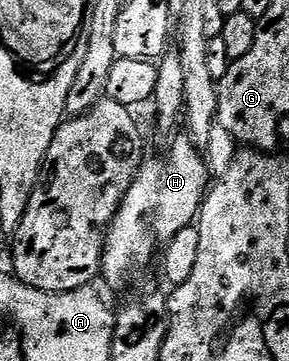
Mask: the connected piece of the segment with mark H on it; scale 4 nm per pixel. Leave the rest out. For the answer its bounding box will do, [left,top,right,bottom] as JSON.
[102,137,210,290]

